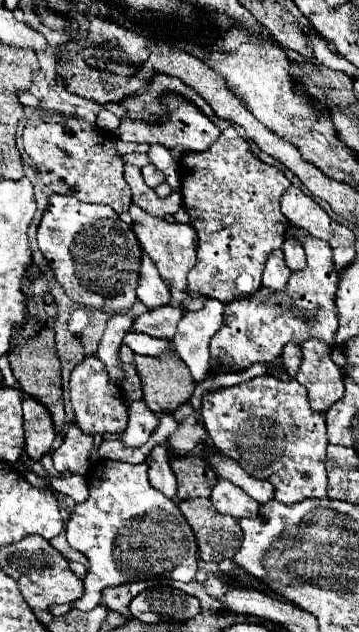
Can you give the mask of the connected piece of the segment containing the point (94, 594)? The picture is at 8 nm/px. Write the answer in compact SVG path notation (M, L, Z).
M104 459L92 465L92 477L88 479L90 497L84 503L78 503L70 521L66 523L66 541L72 549L80 551L88 559L86 569L86 591L77 601L71 603L72 608L90 611L100 603L102 589L118 587L132 581L146 581L154 577L170 577L176 581L190 581L196 575L196 539L194 533L178 509L178 505L156 491L148 481L148 461L132 465L122 461Z

